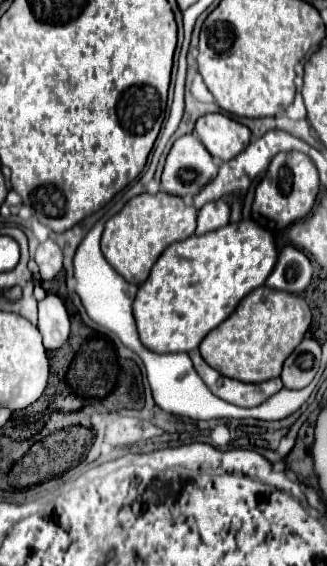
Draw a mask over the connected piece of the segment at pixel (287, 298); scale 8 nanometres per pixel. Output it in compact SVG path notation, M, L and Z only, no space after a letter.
M261 285L245 295L227 321L223 321L201 341L199 351L205 363L221 375L245 383L263 383L281 375L283 361L301 343L309 325L311 309L305 299Z

